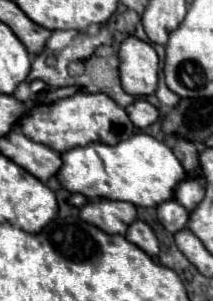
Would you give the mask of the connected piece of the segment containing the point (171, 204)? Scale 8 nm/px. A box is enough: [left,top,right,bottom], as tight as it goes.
[156,199,190,233]

